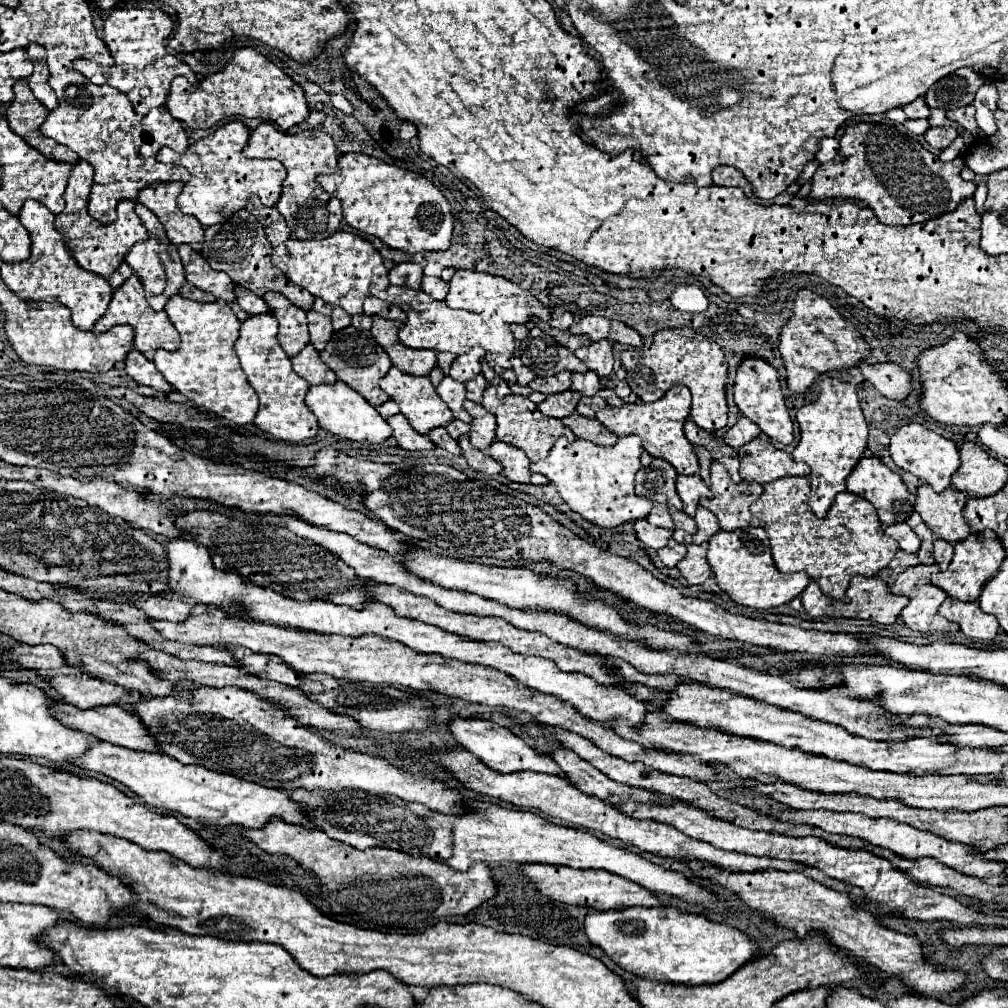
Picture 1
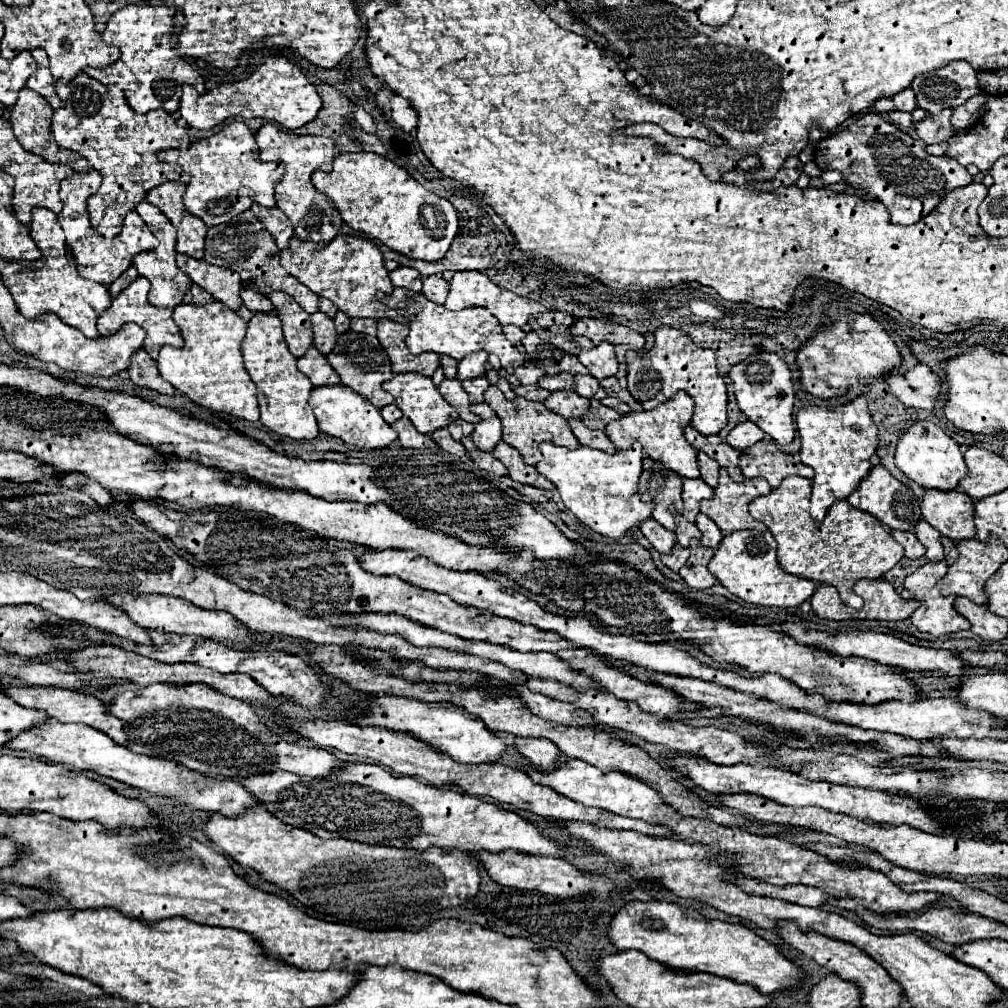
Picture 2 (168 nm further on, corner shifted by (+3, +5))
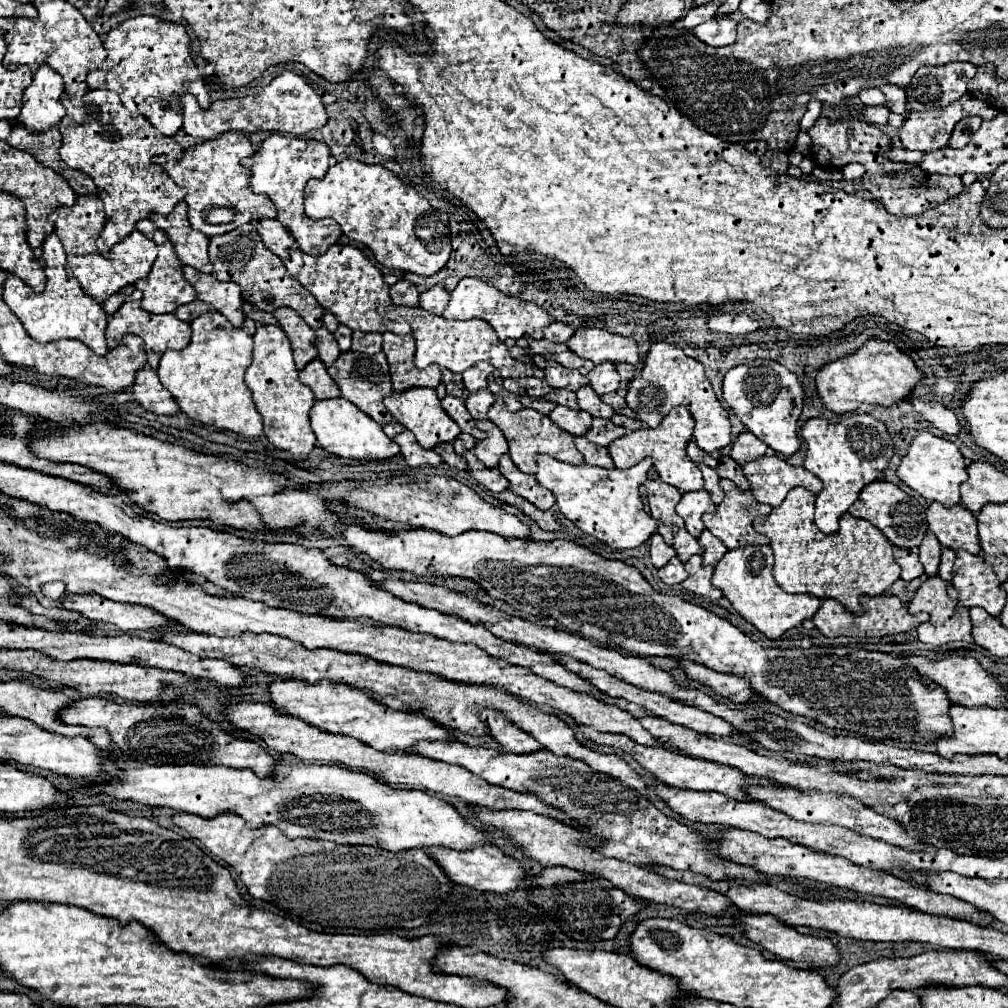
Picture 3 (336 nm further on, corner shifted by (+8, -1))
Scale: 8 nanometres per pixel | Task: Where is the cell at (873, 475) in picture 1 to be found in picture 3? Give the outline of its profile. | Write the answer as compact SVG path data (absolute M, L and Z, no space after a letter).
M874 481L866 489L862 489L858 501L848 509L850 515L870 521L874 527L878 527L892 545L902 549L914 549L922 543L924 535L928 533L928 521L926 521L926 507L914 497L902 491L900 487L888 483L888 481Z

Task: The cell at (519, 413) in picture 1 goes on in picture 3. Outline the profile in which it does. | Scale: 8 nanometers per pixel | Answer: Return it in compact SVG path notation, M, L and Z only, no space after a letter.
M496 399L488 411L488 419L504 433L508 447L510 447L508 455L512 457L514 465L528 475L536 475L536 455L538 453L546 453L558 461L572 463L572 465L578 465L584 461L582 453L574 445L574 437L570 437L570 433L566 433L564 429L558 429L558 425L554 425L550 421L550 417L546 417L534 409L522 409L518 413L512 413L506 409L502 399Z

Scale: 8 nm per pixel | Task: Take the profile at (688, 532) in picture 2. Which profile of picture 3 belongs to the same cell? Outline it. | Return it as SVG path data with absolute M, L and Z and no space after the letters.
M678 529L674 535L674 549L680 561L688 561L692 555L702 555L702 547L698 545L696 537L692 537L686 529Z

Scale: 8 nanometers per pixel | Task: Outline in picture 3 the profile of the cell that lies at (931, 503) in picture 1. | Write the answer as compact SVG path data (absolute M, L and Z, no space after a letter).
M932 503L926 511L926 517L930 531L944 547L950 547L954 551L964 549L974 555L982 551L978 541L976 515L970 513L964 505L954 505L948 509L940 503Z

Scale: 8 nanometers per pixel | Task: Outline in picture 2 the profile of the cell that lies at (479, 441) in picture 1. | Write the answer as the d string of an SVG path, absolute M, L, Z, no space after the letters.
M497 415L483 419L475 425L471 439L475 445L497 445L501 441L501 421Z

